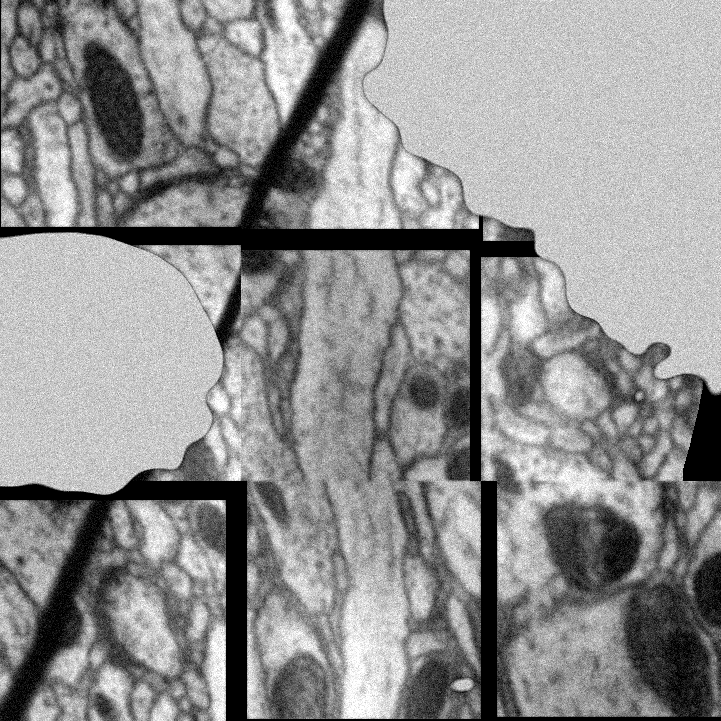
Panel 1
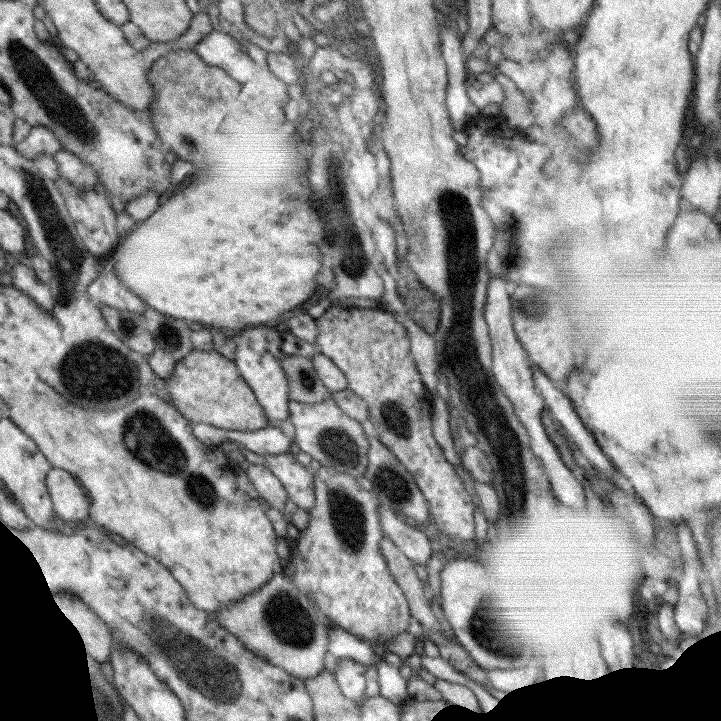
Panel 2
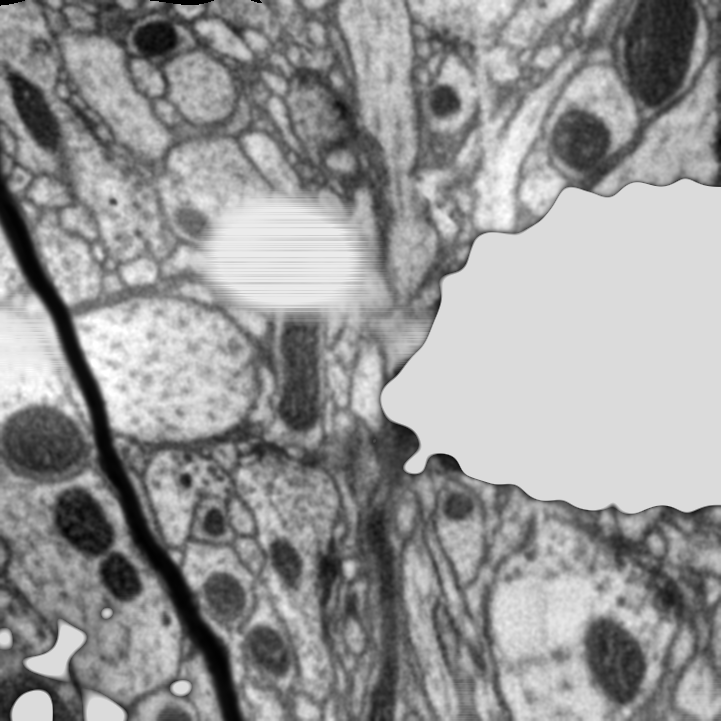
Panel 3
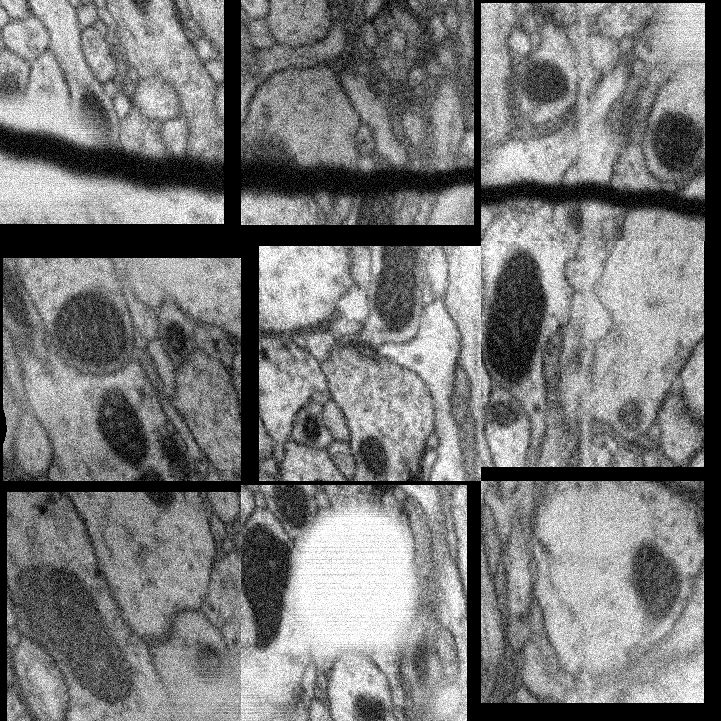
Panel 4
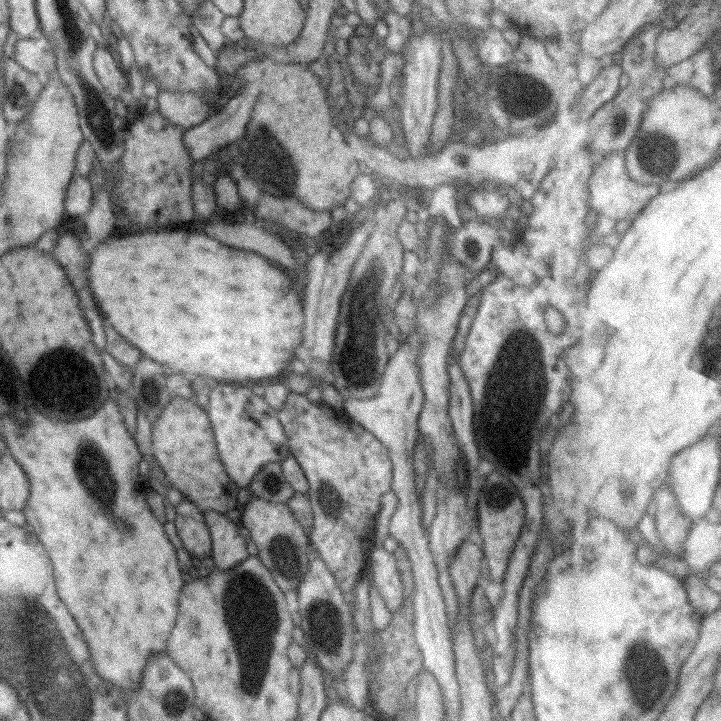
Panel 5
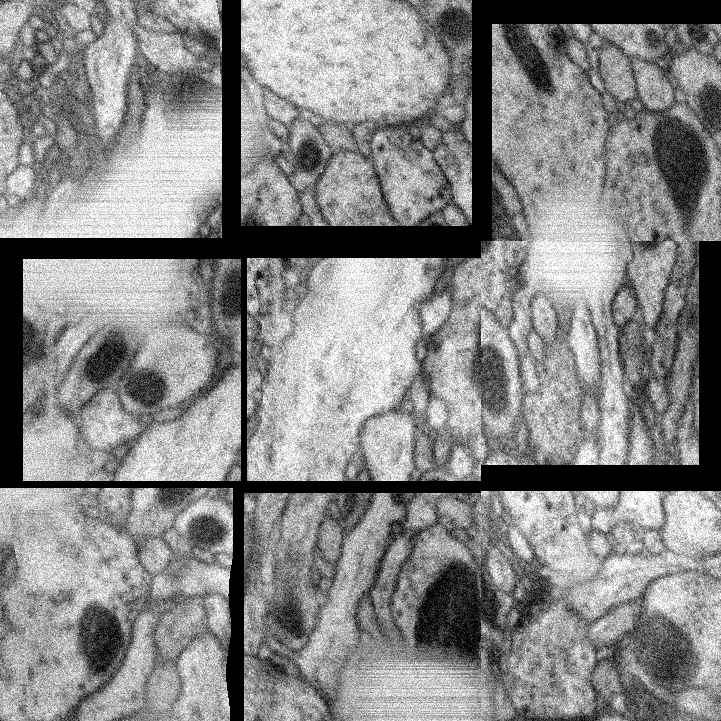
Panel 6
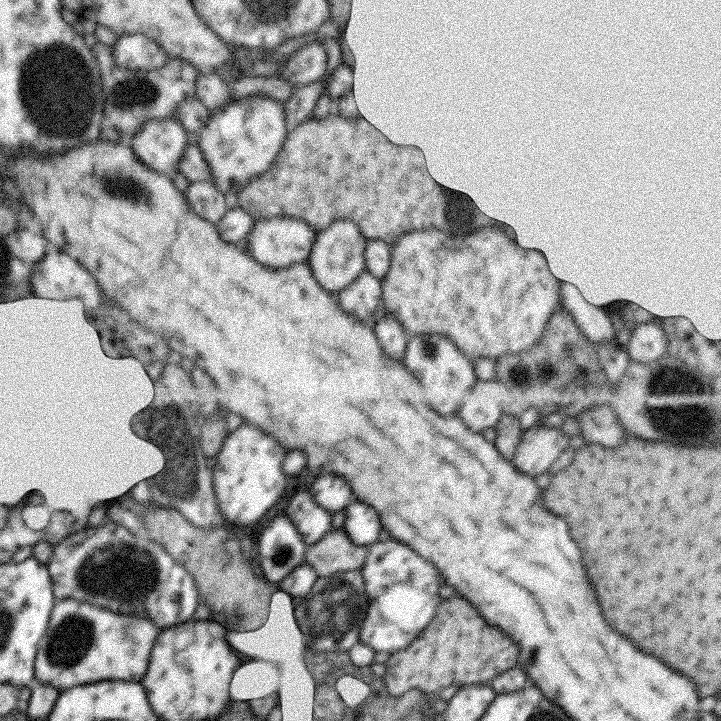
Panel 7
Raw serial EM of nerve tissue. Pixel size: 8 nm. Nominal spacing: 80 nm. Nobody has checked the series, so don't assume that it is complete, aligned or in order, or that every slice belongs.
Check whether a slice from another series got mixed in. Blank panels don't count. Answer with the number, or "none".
7

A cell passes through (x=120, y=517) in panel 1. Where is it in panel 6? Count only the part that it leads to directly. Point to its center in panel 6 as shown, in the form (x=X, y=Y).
(x=655, y=93)

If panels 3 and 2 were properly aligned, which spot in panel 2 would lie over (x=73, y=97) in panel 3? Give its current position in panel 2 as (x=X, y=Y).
(x=50, y=36)

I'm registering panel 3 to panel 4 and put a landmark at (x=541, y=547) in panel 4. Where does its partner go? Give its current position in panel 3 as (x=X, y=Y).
(x=501, y=641)

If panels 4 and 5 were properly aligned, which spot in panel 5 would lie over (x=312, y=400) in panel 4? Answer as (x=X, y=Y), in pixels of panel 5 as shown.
(x=272, y=451)

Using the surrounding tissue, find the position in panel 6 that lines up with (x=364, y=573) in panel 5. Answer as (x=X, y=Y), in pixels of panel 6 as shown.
(x=520, y=315)

